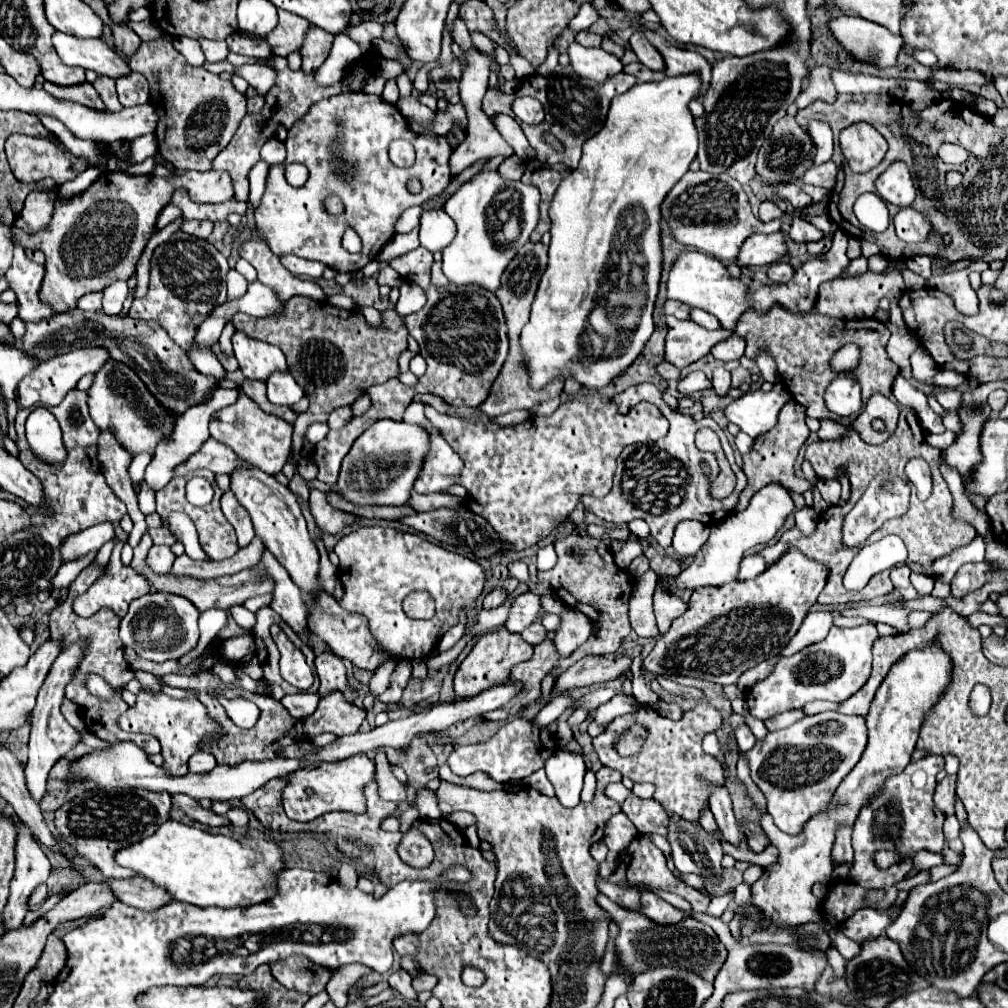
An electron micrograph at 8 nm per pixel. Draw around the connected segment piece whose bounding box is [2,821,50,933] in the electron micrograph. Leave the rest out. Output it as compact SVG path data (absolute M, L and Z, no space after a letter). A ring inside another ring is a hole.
M18 821L20 833L16 837L16 877L10 885L8 905L2 913L4 931L18 929L28 911L28 893L36 889L36 885L44 883L50 875L50 861L42 853L40 843L36 843L30 827Z

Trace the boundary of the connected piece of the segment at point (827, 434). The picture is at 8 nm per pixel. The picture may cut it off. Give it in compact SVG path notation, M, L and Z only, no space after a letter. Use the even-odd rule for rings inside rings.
M824 419L822 421L822 425L820 425L820 431L818 431L818 437L820 439L840 439L842 435L844 435L844 431L846 431L846 427L844 425L840 425L840 423L836 423L836 421L828 421L828 419Z

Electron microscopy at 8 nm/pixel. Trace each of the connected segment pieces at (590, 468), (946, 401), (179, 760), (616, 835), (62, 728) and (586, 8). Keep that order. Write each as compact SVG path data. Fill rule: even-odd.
M578 395L560 403L552 415L532 415L516 425L498 425L492 419L458 419L438 413L434 407L426 407L426 417L444 431L444 439L464 461L458 485L468 491L466 507L484 517L500 535L502 545L508 543L508 551L524 551L538 545L552 535L558 523L570 517L582 495L604 497L612 489L616 471L616 457L626 445L650 443L668 433L666 417L654 405L638 405L630 413L620 413L610 397Z
M950 389L950 391L940 391L936 395L938 403L944 407L944 409L956 409L960 405L960 399L962 399L962 391L960 389Z
M138 693L138 701L134 707L130 707L122 717L118 719L120 729L132 731L132 733L150 733L154 735L162 745L162 757L164 757L164 771L172 773L174 777L188 773L188 759L200 749L200 743L206 737L218 737L222 735L222 727L208 715L208 709L196 701L194 697L186 699L174 699L164 693Z
M616 813L608 819L606 831L604 831L604 843L612 851L624 851L624 847L628 847L636 835L638 831L634 829L632 821L628 821L624 813Z
M80 639L80 641L76 641L74 645L70 645L66 651L62 651L62 653L56 657L56 661L54 661L54 665L52 665L52 669L50 669L50 673L48 673L48 677L46 677L46 681L44 681L44 685L40 687L40 693L38 693L38 703L36 703L36 709L34 709L34 713L32 713L32 723L30 723L30 725L32 725L30 743L28 743L28 747L30 747L30 757L28 757L28 763L26 763L26 767L24 767L28 789L30 789L30 793L32 793L32 797L34 797L36 801L40 801L40 797L44 797L46 777L48 777L50 769L54 767L54 763L60 759L60 755L64 755L66 751L70 751L74 745L78 745L78 743L82 741L82 739L80 739L80 733L78 733L76 729L72 729L72 727L66 723L66 719L62 717L62 713L60 713L60 703L62 703L62 699L64 699L64 689L66 689L66 685L72 681L78 665L80 665L80 661L82 661L82 657L84 657L86 643L88 643L86 639Z
M584 3L584 5L580 5L580 11L576 13L576 17L570 21L570 29L572 31L584 31L584 29L588 29L592 23L596 23L598 21L598 11L590 5L590 3Z

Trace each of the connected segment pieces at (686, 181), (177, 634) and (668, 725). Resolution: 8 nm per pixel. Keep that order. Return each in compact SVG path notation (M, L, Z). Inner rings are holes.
M688 171L674 189L666 195L662 203L662 219L670 225L674 237L690 247L696 247L716 259L722 257L730 263L736 261L740 253L740 245L754 233L776 233L782 223L792 223L795 214L783 215L780 219L762 223L752 211L742 185L732 179L728 173L710 175L704 171Z
M148 593L132 601L128 615L120 625L120 639L126 647L134 649L140 657L148 661L168 661L178 659L192 651L198 643L198 617L200 611L184 597L172 593Z
M698 703L694 709L686 711L680 721L664 719L650 707L640 707L632 715L622 715L614 719L606 733L594 739L594 749L602 761L602 765L612 767L620 771L624 777L632 779L634 783L652 783L656 787L654 799L664 805L664 809L682 815L688 821L698 821L700 811L708 807L708 785L718 783L724 785L724 775L720 763L702 751L702 739L708 733L714 733L716 729L722 727L722 713L712 707L710 703ZM632 723L642 723L648 731L648 739L636 757L622 759L616 755L612 743L632 725Z

